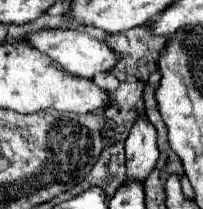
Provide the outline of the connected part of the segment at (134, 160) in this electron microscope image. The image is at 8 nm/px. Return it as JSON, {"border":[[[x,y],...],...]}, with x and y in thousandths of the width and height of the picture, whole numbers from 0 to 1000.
{"border":[[[690,569],[621,665],[621,847],[680,847],[680,866],[709,876],[719,837],[749,828],[778,742],[759,598]]]}

